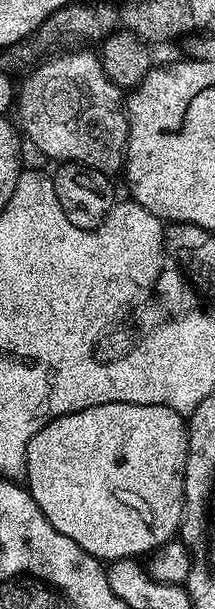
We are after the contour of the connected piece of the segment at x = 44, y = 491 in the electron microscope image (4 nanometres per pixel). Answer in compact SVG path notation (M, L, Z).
M99 404L86 410L71 412L65 416L59 416L50 421L26 446L26 462L23 471L28 472L26 487L34 502L46 514L50 526L58 530L58 534L66 534L70 542L78 542L82 550L86 550L91 556L95 556L101 562L114 560L127 560L140 558L145 554L151 554L157 548L162 547L167 540L177 535L180 526L180 516L184 512L184 471L186 470L186 458L188 457L188 425L185 417L168 408L164 404Z

